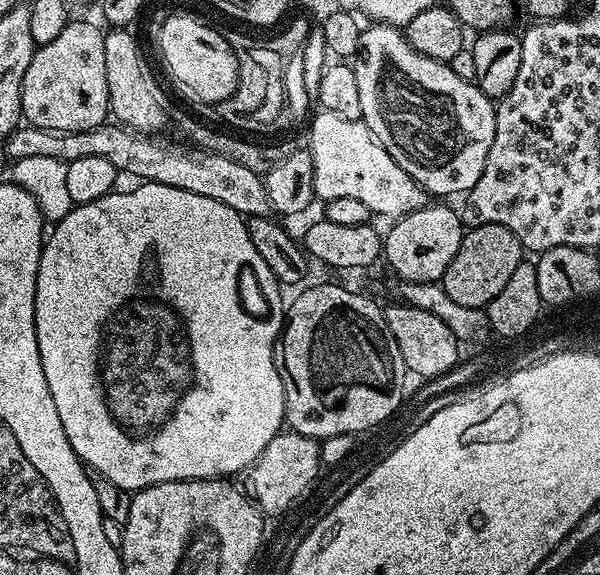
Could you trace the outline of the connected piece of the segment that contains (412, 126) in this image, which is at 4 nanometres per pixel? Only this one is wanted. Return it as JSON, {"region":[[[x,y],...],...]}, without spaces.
{"region":[[[373,22],[368,26],[365,26],[360,32],[360,49],[354,56],[354,66],[358,77],[358,94],[361,99],[364,124],[368,126],[373,137],[380,142],[382,149],[386,149],[386,153],[390,153],[390,157],[394,157],[394,161],[398,161],[398,165],[402,169],[406,169],[406,173],[410,173],[410,177],[414,177],[414,181],[418,181],[418,185],[423,187],[429,196],[460,194],[460,196],[463,196],[472,190],[473,185],[478,181],[478,177],[482,177],[482,169],[486,165],[486,153],[490,153],[490,145],[494,145],[496,108],[493,100],[485,97],[475,83],[462,81],[462,77],[458,77],[458,73],[454,73],[454,69],[447,62],[431,59],[422,53],[418,53],[418,49],[410,46],[401,28],[390,27],[386,23],[377,22]]]}

